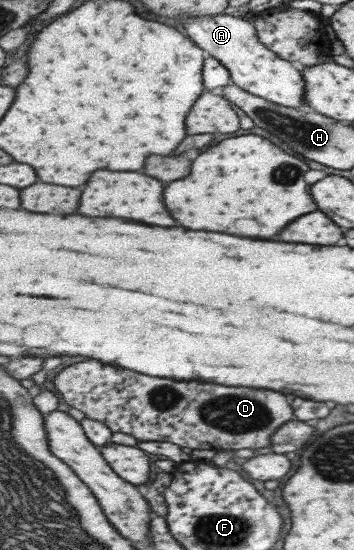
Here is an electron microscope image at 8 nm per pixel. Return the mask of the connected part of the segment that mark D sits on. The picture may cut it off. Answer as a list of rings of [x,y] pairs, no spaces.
[[[99,360],[65,368],[53,384],[69,406],[105,423],[113,432],[130,434],[137,441],[172,442],[195,450],[265,448],[271,444],[271,434],[295,418],[289,398],[275,390],[153,378]]]

